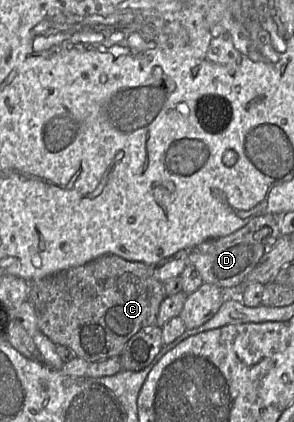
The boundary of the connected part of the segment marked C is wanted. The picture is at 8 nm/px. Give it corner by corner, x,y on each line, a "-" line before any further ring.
104,255
81,266
28,281
28,302
33,305
39,330
55,345
70,348
76,357
89,363
120,357
128,340
140,330
156,326
164,286
155,277
155,267

